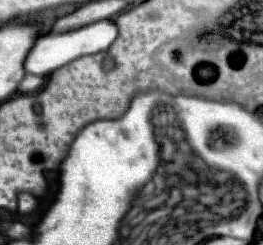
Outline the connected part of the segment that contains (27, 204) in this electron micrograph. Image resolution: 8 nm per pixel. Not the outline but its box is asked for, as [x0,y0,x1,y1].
[19,193,37,215]

